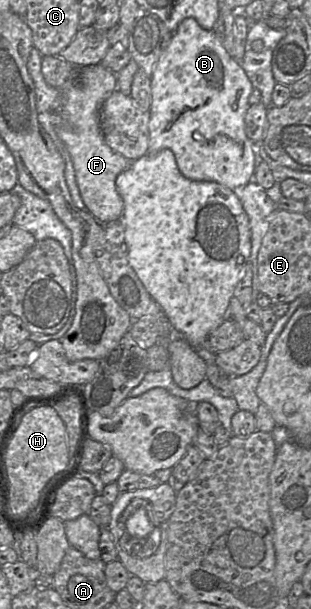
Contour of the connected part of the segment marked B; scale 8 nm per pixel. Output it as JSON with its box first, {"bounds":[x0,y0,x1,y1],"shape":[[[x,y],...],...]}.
{"bounds":[148,18,258,190],"shape":[[[194,18],[181,21],[159,57],[150,81],[148,153],[171,150],[181,174],[193,181],[215,182],[234,190],[253,180],[258,157],[254,142],[246,135],[244,118],[254,88],[240,62],[228,54],[215,31],[203,29]]]}

